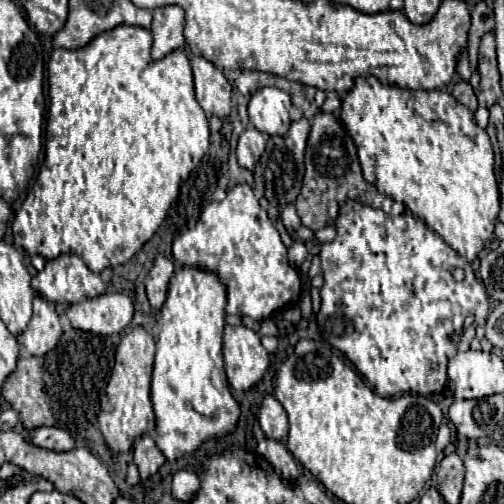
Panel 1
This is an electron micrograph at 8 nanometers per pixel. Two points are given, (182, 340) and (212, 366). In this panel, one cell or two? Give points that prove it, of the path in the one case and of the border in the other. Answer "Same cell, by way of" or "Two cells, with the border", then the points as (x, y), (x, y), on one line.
Same cell, by way of (206, 360)

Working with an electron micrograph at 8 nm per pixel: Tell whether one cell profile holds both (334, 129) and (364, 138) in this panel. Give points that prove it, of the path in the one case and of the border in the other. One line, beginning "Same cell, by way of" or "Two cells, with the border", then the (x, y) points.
Two cells, with the border (339, 113), (342, 122), (346, 124), (351, 139), (355, 142), (363, 177), (369, 183), (375, 184), (375, 187), (378, 187), (380, 191)

